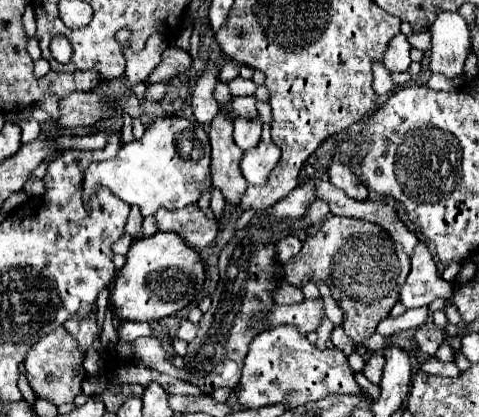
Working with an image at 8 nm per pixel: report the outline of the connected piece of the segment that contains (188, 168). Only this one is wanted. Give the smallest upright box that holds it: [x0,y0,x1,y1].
[83,117,211,217]

